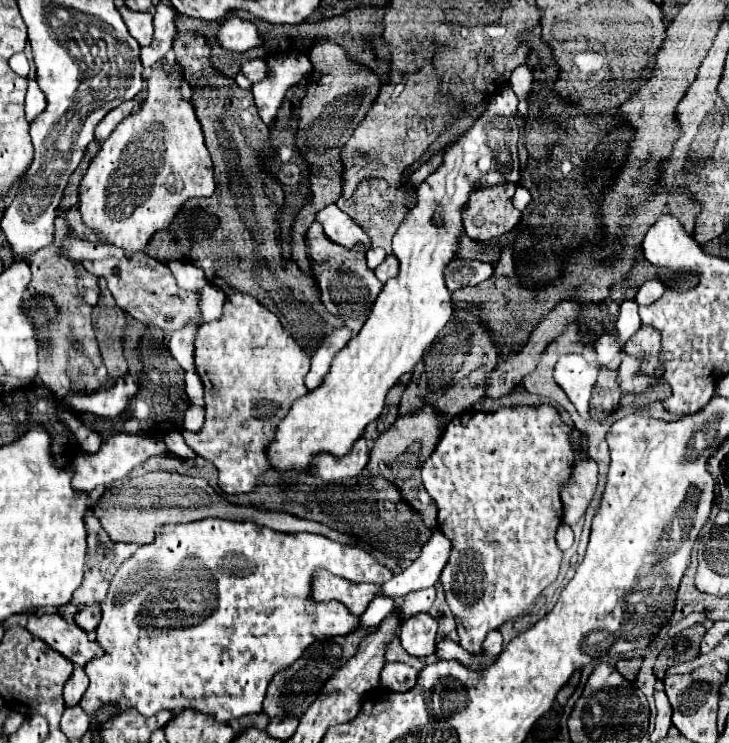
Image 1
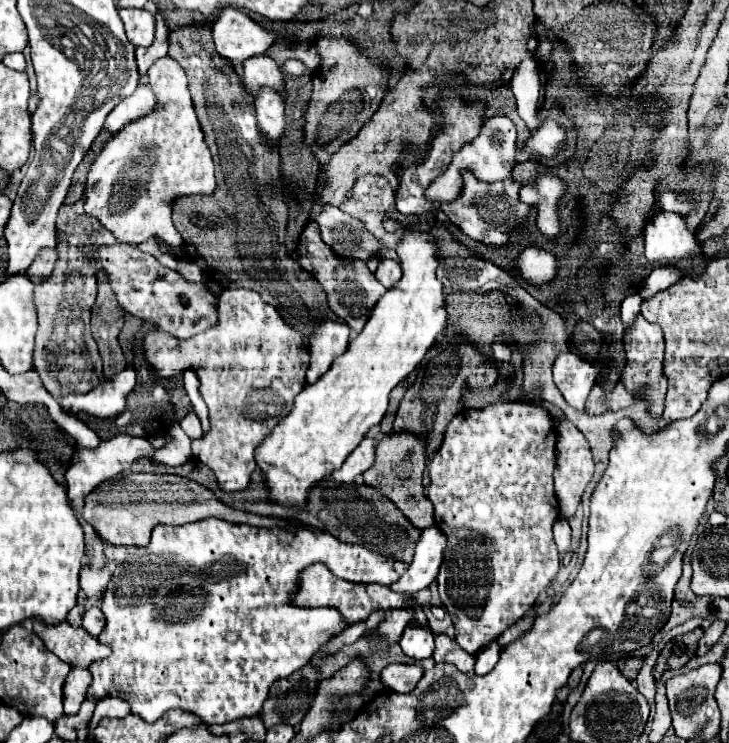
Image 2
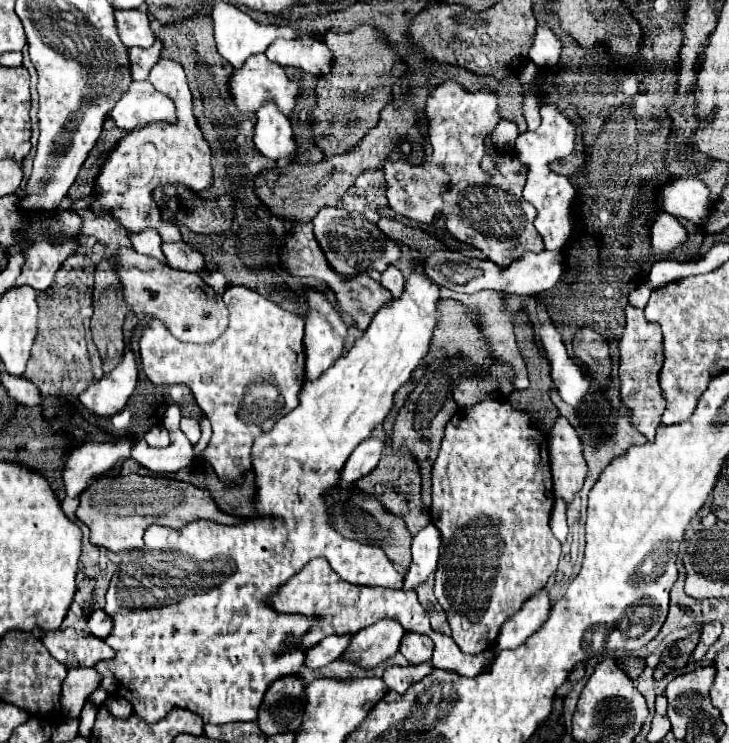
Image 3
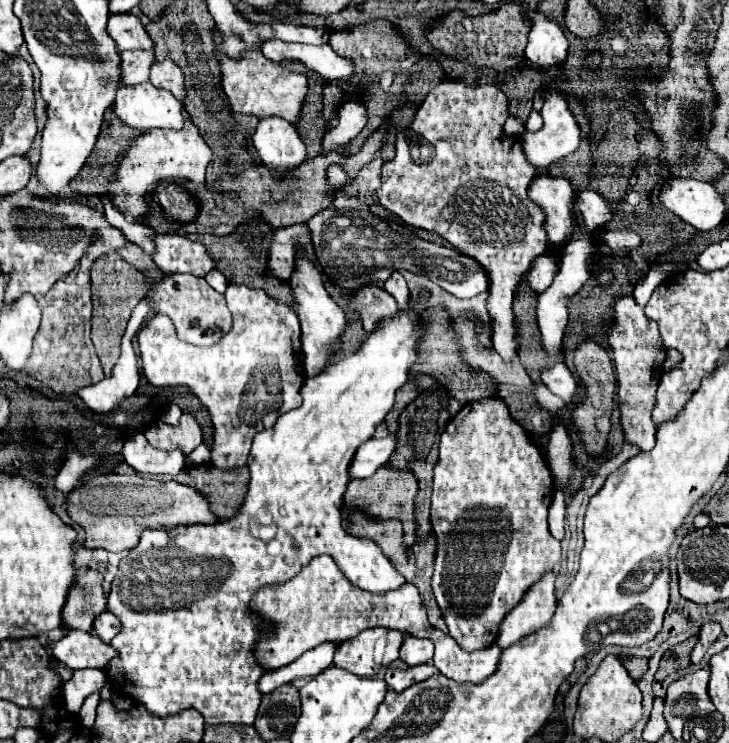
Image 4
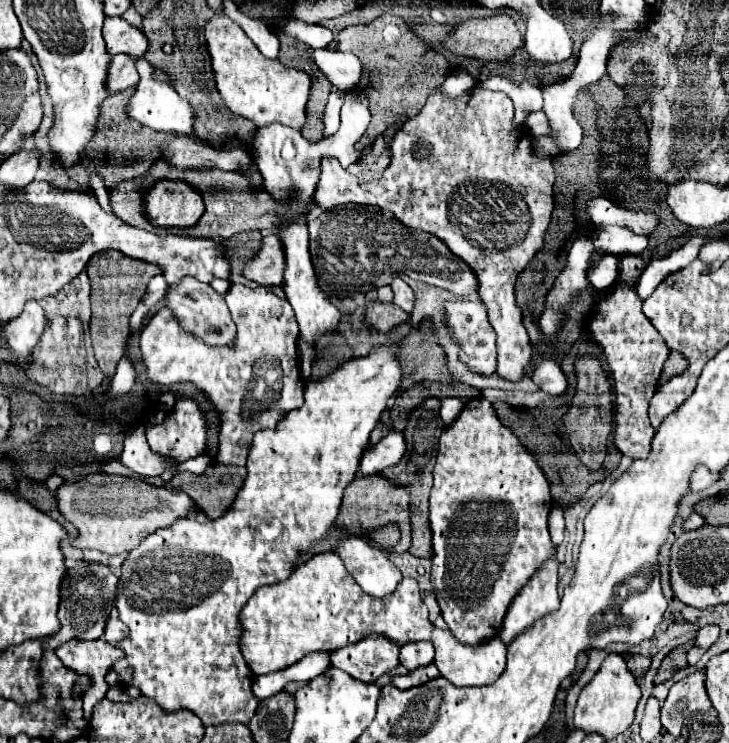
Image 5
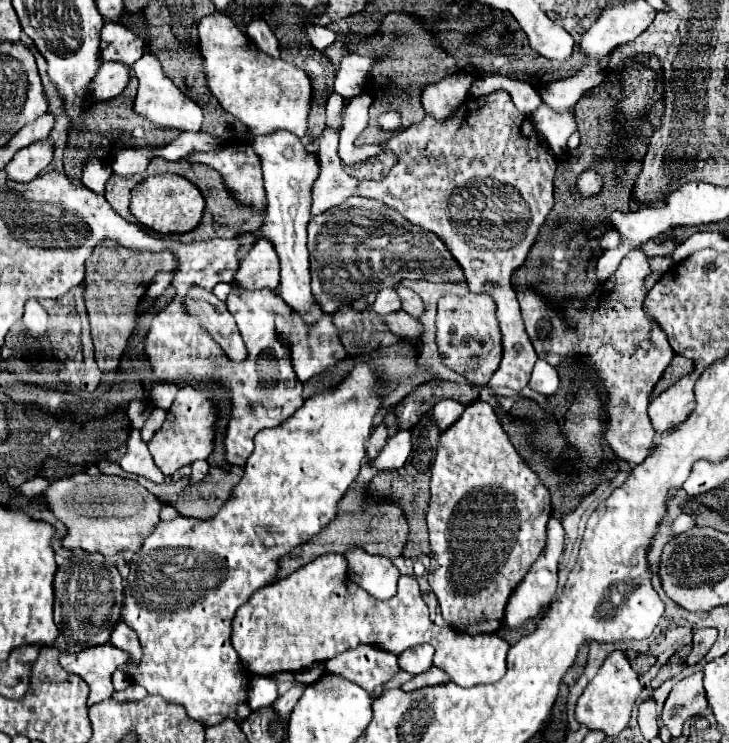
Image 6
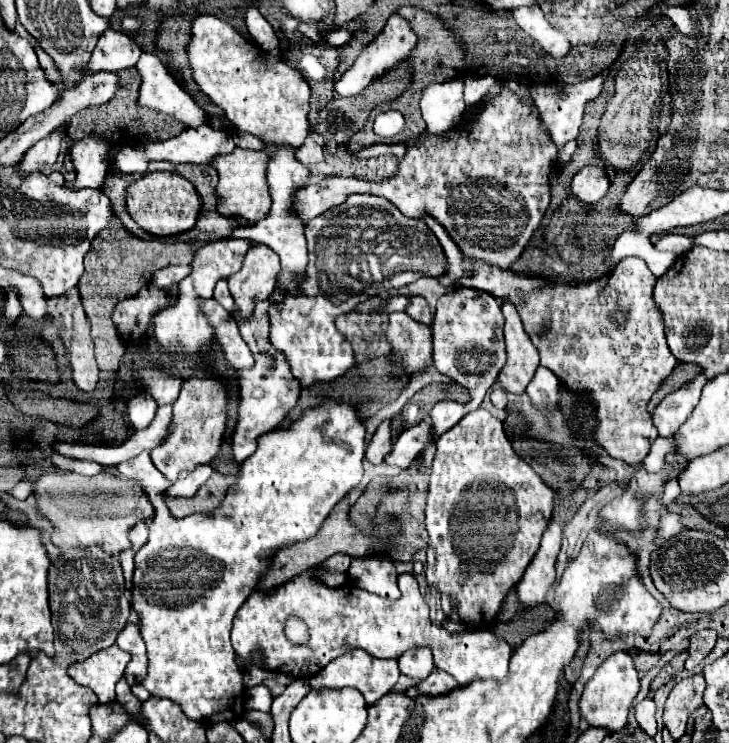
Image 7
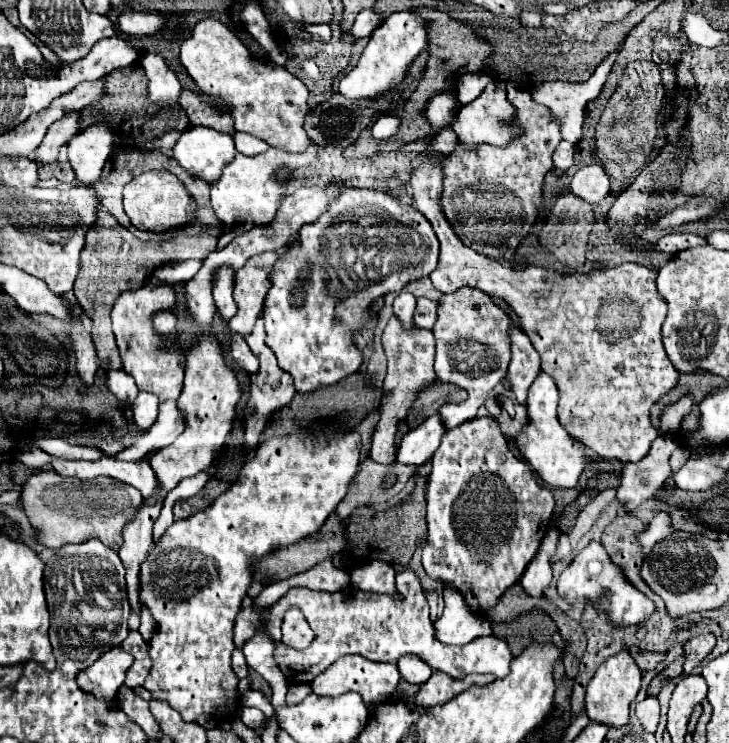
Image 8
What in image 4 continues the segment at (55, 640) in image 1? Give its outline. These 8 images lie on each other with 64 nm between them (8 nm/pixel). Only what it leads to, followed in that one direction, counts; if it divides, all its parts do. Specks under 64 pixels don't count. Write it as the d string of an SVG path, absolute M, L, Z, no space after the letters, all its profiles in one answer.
M68 630L60 640L50 644L50 652L58 660L58 664L70 670L104 668L108 660L118 654L98 636L80 630Z

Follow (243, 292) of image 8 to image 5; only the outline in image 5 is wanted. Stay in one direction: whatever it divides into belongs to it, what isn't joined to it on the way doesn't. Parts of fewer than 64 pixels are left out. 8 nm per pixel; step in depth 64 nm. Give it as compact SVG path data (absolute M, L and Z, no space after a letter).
M262 232L262 248L252 262L246 264L244 276L258 284L282 284L286 258L282 258L282 242L278 242L278 234Z

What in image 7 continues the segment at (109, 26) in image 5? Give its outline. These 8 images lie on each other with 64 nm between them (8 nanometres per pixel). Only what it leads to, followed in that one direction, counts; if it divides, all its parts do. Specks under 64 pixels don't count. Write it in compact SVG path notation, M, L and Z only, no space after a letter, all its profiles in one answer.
M108 28L106 34L98 40L92 60L86 68L88 74L98 70L124 70L132 68L142 54L142 48L126 32Z

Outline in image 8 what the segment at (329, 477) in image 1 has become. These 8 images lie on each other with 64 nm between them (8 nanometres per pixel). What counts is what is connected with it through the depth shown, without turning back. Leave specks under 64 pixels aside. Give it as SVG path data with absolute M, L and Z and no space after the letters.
M438 416L426 418L420 426L410 428L396 450L396 462L398 464L410 464L418 466L432 458L436 448L440 446L440 440L444 436L444 426Z

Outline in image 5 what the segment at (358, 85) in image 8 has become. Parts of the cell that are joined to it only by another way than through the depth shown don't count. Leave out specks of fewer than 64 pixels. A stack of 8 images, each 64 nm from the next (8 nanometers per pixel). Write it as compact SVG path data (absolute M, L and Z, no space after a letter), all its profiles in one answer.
M330 48L308 50L308 58L322 70L322 74L342 92L354 88L362 74L362 64L354 54L336 52Z

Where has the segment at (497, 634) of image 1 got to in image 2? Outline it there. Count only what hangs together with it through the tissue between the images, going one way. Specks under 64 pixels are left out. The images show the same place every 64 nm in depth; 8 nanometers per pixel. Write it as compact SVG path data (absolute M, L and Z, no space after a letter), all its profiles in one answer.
M494 638L486 648L482 648L482 652L476 654L474 672L476 674L486 674L498 662L498 656L500 656L500 646L498 646L498 638Z

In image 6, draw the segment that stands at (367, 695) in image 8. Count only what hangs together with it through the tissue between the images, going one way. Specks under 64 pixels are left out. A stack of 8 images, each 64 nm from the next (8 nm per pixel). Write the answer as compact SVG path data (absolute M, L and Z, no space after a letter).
M356 646L326 662L326 670L378 694L376 688L388 682L400 668L396 654L386 654L386 650L378 650L378 646Z

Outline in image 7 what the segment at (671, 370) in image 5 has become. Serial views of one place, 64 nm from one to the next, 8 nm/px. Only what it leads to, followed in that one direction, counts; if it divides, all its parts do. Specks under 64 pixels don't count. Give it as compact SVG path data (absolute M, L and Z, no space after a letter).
M678 362L678 364L674 366L670 378L666 378L666 382L656 390L654 398L650 398L648 410L652 412L652 408L658 404L658 400L662 400L662 396L678 390L682 384L686 384L688 380L692 380L698 372L700 372L700 366L698 366L698 364L682 364L682 362Z

